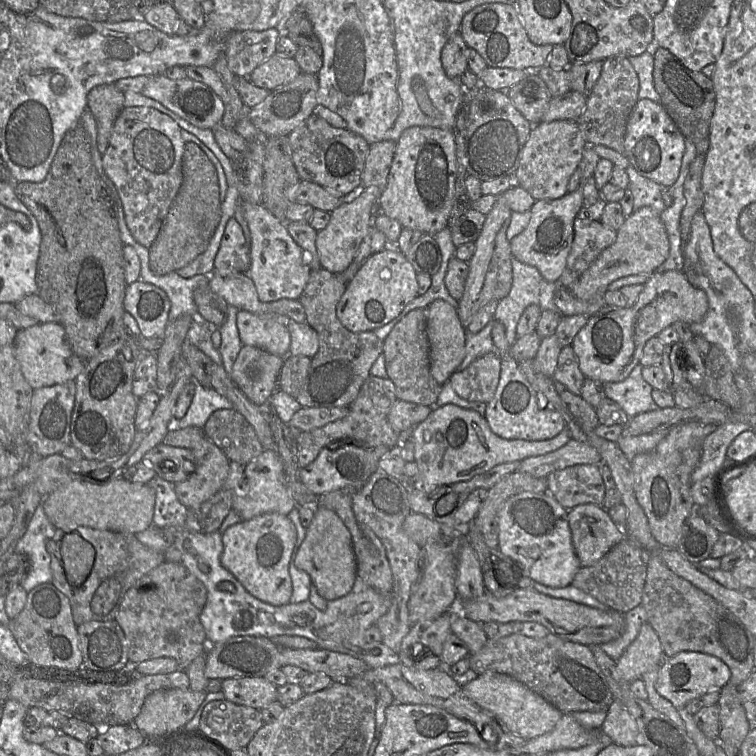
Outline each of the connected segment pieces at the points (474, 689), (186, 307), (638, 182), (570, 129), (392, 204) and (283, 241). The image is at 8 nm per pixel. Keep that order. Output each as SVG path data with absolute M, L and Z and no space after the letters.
M486 671L478 675L463 686L462 691L478 706L501 719L513 734L524 740L552 731L563 715L559 709L515 678L495 671Z
M117 208L117 223L120 238L124 245L129 245L136 251L140 260L139 280L161 288L170 300L168 321L172 322L182 315L197 316L197 309L193 299L193 291L200 284L209 283L210 275L195 275L182 278L176 272L156 275L149 268L148 249L139 244L127 228L123 208Z
M632 166L625 170L629 176L628 190L633 194L634 211L648 206L661 215L667 207L662 197L663 187L665 186L640 175Z
M577 121L539 122L532 127L523 147L519 166L514 174L516 185L527 191L535 201L563 197L568 193L569 180L580 166L587 145Z
M414 126L407 128L396 142L386 186L377 200L376 213L397 220L403 228L435 235L450 219L457 170L456 144L451 129Z
M240 201L240 205L250 232L248 275L254 283L258 299L261 302L299 299L312 269L306 253L289 234L286 221L277 219L262 204Z

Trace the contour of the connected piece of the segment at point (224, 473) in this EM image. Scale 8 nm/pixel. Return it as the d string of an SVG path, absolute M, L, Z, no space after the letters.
M203 437L192 449L195 470L183 481L174 484L179 502L195 507L222 489L229 472L229 459L210 439Z

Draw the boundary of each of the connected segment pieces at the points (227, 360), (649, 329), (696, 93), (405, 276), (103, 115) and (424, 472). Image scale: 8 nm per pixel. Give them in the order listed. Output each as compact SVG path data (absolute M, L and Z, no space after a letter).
M227 305L227 316L223 324L218 328L221 336L221 343L218 352L221 356L221 364L225 372L231 377L233 363L243 346L236 324L239 309Z
M669 270L649 275L644 289L632 307L604 306L589 317L587 324L574 337L571 347L579 368L586 378L602 383L624 381L643 353L647 341L676 322L689 325L700 322L708 311L706 293L692 286L683 271Z
M654 46L653 82L660 96L660 103L676 124L685 139L695 144L711 131L711 121L716 106L716 92L710 77L702 71L688 69L668 49Z
M394 246L369 256L350 279L336 306L336 316L351 332L374 331L398 317L418 295L417 273Z
M114 84L98 85L87 95L87 109L97 123L97 146L101 155L107 148L114 121L124 107L124 93Z
M453 404L433 410L427 419L415 426L409 434L414 443L415 462L420 471L419 488L427 493L442 486L470 480L500 464L520 462L553 452L572 439L567 426L556 437L548 440L503 439L493 433L480 413Z

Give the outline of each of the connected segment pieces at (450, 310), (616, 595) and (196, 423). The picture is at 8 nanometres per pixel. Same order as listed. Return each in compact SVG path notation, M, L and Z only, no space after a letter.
M435 300L424 309L430 373L435 381L443 385L465 359L466 329L457 309L443 300Z
M625 538L593 565L581 567L571 585L592 595L601 603L621 613L627 613L642 602L647 565L642 560L642 548Z
M195 381L195 393L186 414L174 420L172 428L189 426L203 428L209 416L219 409L231 409L232 403L212 388L202 386Z

